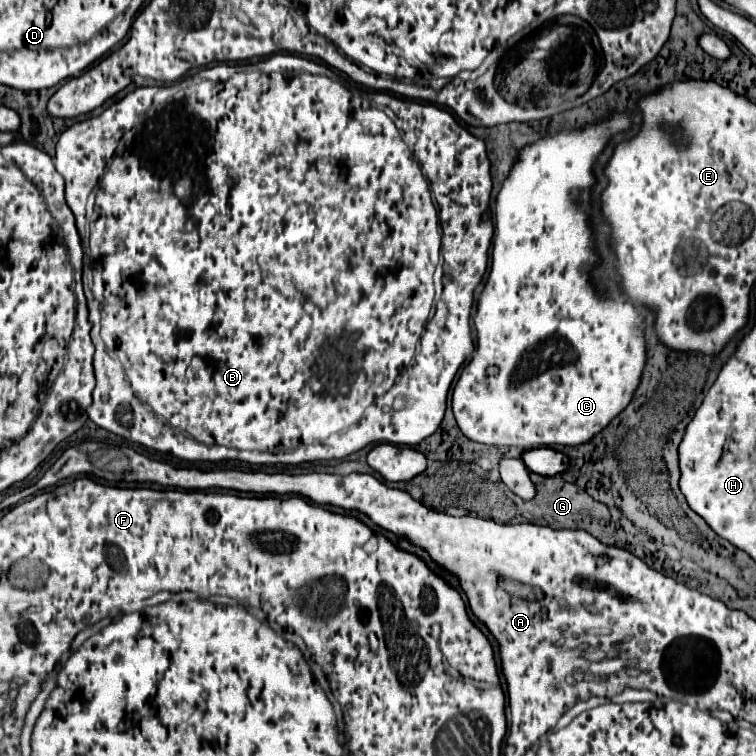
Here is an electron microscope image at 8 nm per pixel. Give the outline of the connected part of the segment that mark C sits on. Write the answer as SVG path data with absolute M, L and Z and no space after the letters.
M624 114L612 116L608 122L598 122L592 126L592 130L572 130L568 134L556 134L552 138L544 138L544 142L536 142L536 146L526 146L520 152L520 162L512 168L512 174L504 182L498 198L496 198L496 210L494 210L494 250L492 250L492 270L488 276L488 282L478 298L478 312L474 318L476 328L476 350L470 360L470 364L462 370L462 376L458 378L452 394L452 410L456 416L456 422L462 430L462 434L474 442L490 444L490 446L516 446L516 448L538 448L538 446L576 446L580 442L588 442L592 434L598 434L620 410L624 410L624 404L630 402L644 362L646 362L646 346L644 346L644 332L640 326L640 316L632 308L632 304L624 298L620 298L620 304L612 304L614 300L602 300L588 284L588 276L584 276L582 266L588 264L586 246L590 242L588 222L586 222L586 206L588 198L586 192L594 184L592 176L592 164L596 156L604 150L606 140L614 132L622 132L630 128L630 118Z

